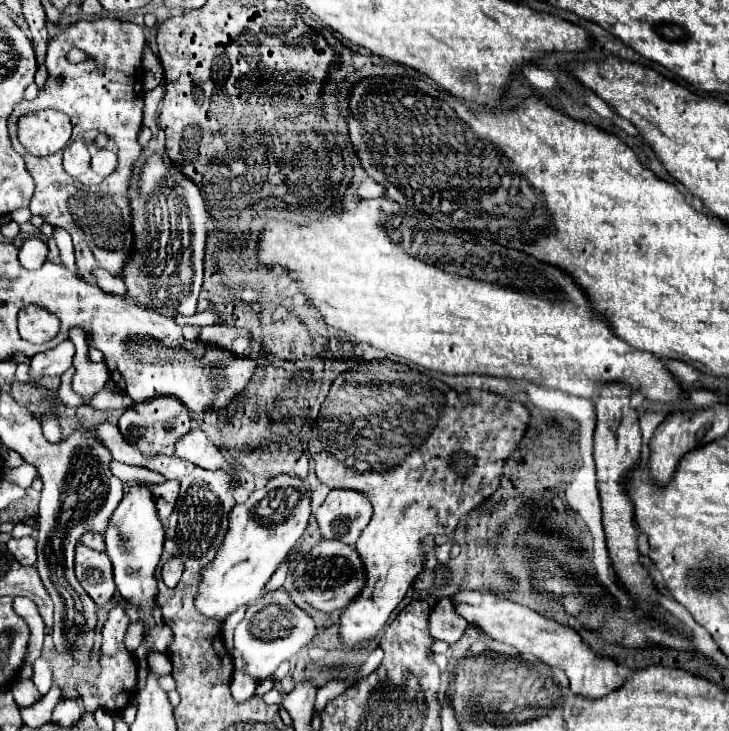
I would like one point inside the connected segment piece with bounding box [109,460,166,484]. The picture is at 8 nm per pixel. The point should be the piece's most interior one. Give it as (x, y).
(129, 474)

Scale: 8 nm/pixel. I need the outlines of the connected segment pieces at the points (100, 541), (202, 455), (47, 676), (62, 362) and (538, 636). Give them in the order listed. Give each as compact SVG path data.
M86 532L80 542L86 544L88 548L92 548L92 550L104 552L104 538L102 538L102 534L98 534L98 532Z
M192 428L184 438L180 438L180 442L176 442L174 454L200 468L226 470L232 476L232 468L228 460L220 454L218 446L214 446L200 428Z
M38 658L34 662L34 678L32 678L32 682L36 684L36 688L38 688L42 696L49 691L52 683L52 668L44 658Z
M64 340L50 352L32 356L30 368L32 368L32 374L36 376L42 376L42 374L62 376L72 366L72 358L74 358L74 344L70 340Z
M460 590L452 598L456 614L466 618L470 624L480 626L486 634L494 640L514 646L522 656L538 656L542 662L550 666L562 668L570 678L570 688L576 694L584 694L588 698L602 698L622 686L622 676L616 672L616 662L610 658L598 658L580 638L576 630L570 626L558 624L522 604L502 600L492 592L474 592L474 590Z

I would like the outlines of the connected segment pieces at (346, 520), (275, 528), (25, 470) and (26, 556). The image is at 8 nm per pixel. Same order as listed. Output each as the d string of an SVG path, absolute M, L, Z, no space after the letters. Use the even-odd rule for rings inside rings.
M330 490L324 504L316 510L320 534L328 540L354 544L368 526L372 506L368 498L356 490Z
M274 476L264 488L256 490L250 494L250 498L244 504L236 504L230 512L230 522L228 522L228 534L216 552L216 558L202 568L200 572L200 586L198 586L198 596L196 596L196 610L206 616L214 618L218 622L224 622L234 610L240 606L248 606L254 598L262 596L262 590L274 570L280 566L280 562L288 556L288 552L298 544L302 538L308 518L310 518L310 496L308 488L304 486L302 480L292 478L292 476Z
M24 462L22 466L12 468L12 470L2 470L2 478L8 482L14 482L20 488L30 488L34 476L36 476L36 468L28 462Z
M28 536L20 539L12 538L6 546L12 552L12 556L22 564L22 566L32 566L36 564L36 545L35 538Z

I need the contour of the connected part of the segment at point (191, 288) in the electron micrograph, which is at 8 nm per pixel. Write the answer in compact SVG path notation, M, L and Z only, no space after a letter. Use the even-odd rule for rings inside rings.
M150 154L144 160L140 178L138 178L138 196L130 198L132 210L132 262L124 266L122 280L126 284L126 298L134 300L140 306L148 308L174 308L178 314L192 316L196 314L196 300L202 288L204 276L204 250L206 250L206 234L208 234L208 210L204 206L204 198L200 188L184 178L184 172L166 156L166 154Z

